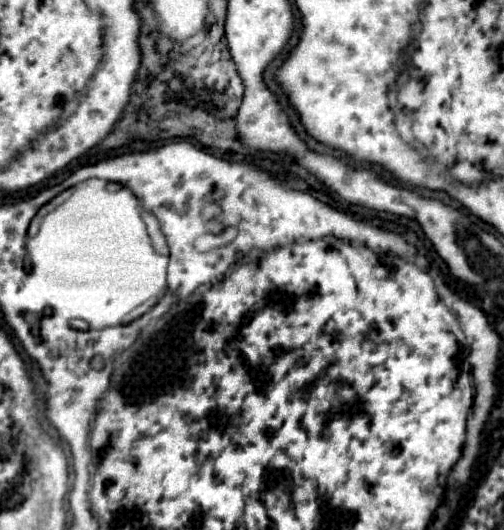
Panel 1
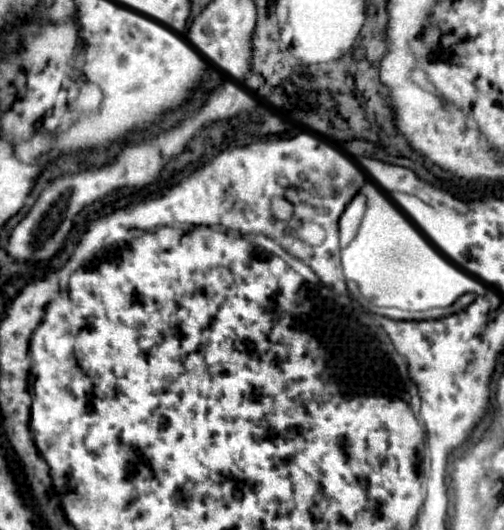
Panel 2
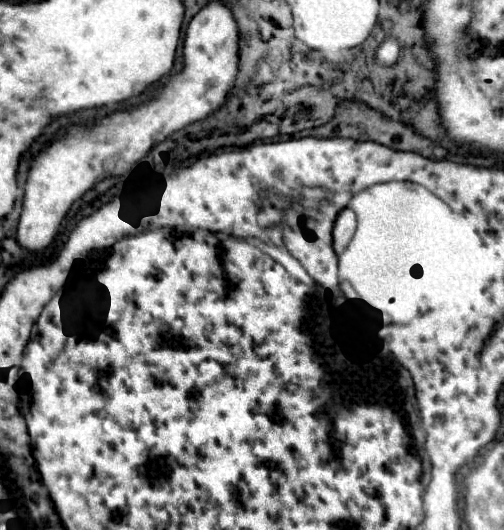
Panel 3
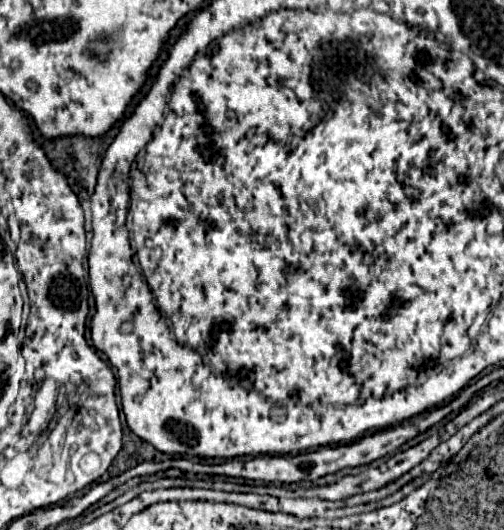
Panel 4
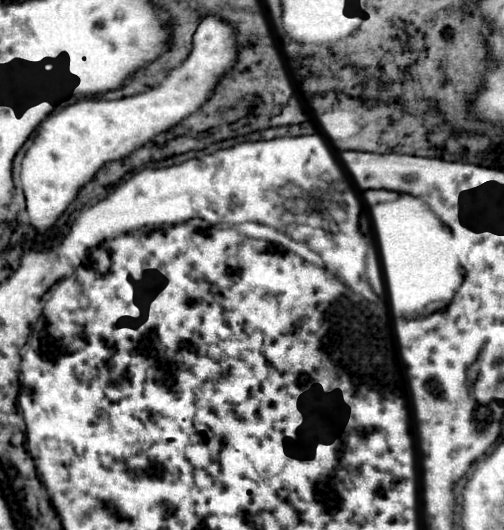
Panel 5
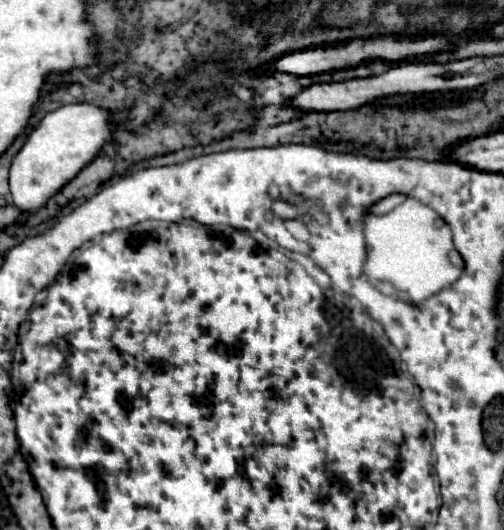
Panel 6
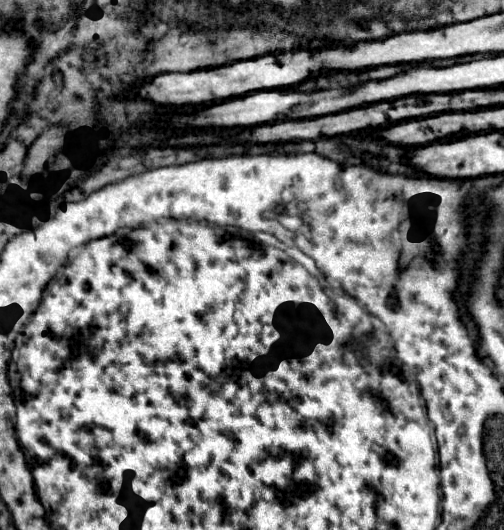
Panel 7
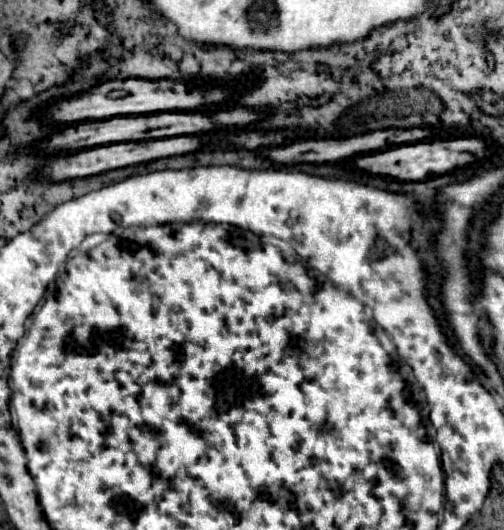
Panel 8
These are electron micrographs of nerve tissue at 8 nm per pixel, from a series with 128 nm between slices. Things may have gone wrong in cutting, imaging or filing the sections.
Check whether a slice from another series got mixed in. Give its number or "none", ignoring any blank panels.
4

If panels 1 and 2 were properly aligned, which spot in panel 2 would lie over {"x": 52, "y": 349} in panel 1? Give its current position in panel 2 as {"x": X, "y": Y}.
{"x": 458, "y": 340}

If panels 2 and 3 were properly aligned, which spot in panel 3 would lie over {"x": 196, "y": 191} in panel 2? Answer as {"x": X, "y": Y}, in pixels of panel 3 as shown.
{"x": 190, "y": 199}

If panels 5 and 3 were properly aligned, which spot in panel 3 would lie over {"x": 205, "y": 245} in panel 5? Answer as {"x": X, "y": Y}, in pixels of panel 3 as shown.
{"x": 197, "y": 248}

